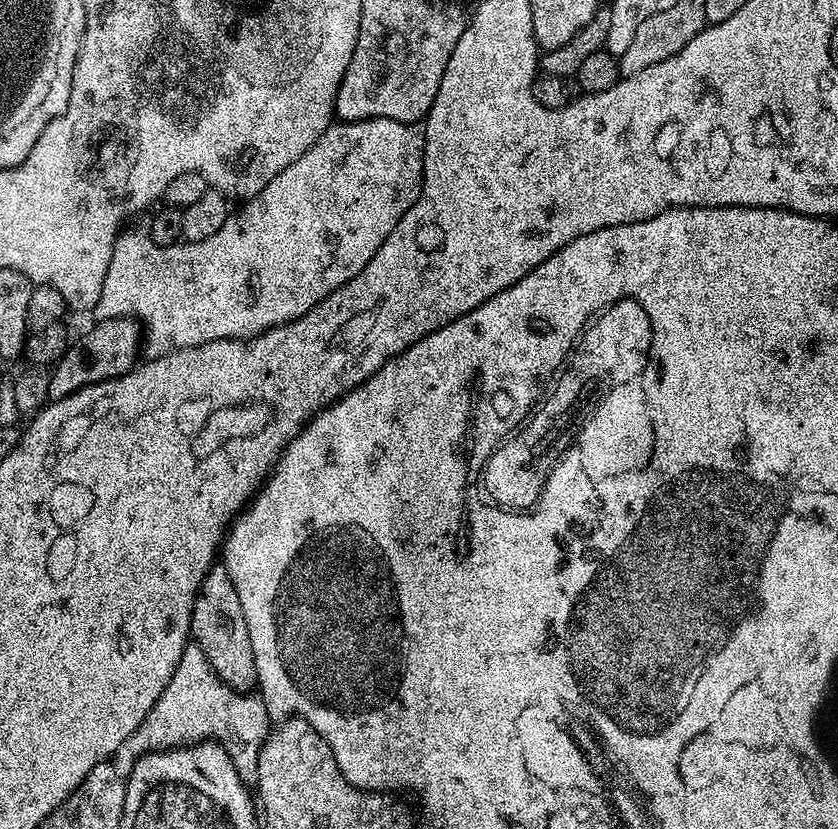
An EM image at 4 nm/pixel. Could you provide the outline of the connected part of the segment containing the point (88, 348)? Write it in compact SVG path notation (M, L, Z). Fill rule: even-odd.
M101 319L81 340L73 339L64 351L64 357L50 368L49 401L61 400L78 390L115 376L126 374L138 363L142 352L142 328L135 319Z

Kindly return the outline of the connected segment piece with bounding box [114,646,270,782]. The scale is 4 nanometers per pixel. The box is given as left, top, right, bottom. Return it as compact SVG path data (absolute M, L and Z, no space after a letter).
M195 646L184 649L182 658L178 658L178 666L166 686L166 690L158 698L158 702L150 710L150 714L134 730L126 742L116 752L114 763L121 774L127 774L136 764L136 757L145 752L166 748L182 748L186 744L198 744L201 740L211 740L224 747L226 754L234 762L240 779L248 782L256 775L256 763L260 746L270 731L268 708L259 695L236 692L226 682L214 674L206 654Z

